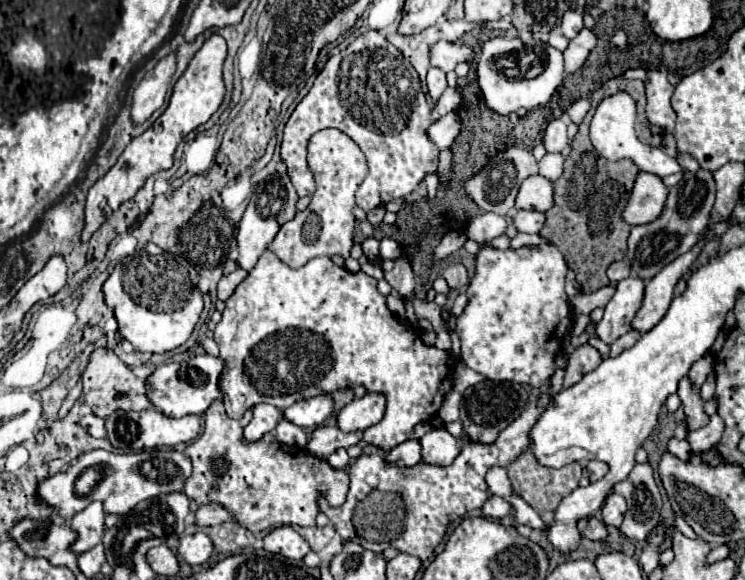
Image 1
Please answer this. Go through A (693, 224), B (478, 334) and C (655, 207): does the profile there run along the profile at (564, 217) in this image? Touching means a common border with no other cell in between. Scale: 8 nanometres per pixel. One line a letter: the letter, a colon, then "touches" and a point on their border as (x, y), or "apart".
A: touches (626, 241)
B: touches (559, 250)
C: touches (624, 208)

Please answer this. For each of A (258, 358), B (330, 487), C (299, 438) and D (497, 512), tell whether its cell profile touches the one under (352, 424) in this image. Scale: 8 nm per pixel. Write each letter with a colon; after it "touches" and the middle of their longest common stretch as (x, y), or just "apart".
A: touches (384, 409)
B: apart
C: apart
D: apart

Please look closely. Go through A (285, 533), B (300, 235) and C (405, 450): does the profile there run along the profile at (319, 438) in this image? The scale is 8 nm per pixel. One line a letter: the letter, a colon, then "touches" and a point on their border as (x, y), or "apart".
A: apart
B: apart
C: apart

